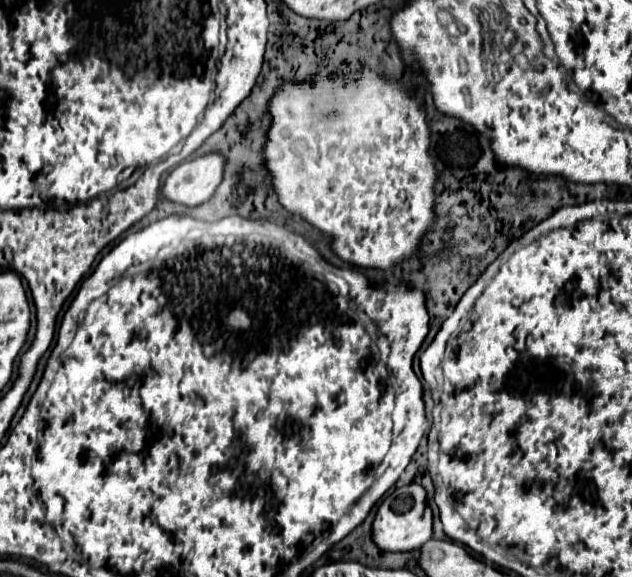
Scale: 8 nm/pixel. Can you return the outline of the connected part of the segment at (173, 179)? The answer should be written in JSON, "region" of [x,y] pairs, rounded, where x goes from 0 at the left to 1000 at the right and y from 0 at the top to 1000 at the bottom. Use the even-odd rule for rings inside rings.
{"region":[[[324,267],[305,274],[299,284],[280,288],[267,302],[264,319],[258,326],[261,343],[293,357],[315,357],[328,350],[353,312],[356,284],[359,277],[353,267]],[[296,308],[302,312],[296,315]]]}

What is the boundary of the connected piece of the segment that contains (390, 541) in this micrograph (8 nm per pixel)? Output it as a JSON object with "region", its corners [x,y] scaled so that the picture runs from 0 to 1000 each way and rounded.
{"region":[[[644,839],[619,853],[600,877],[590,905],[590,936],[603,953],[641,957],[666,950],[685,929],[685,887],[676,873],[676,853],[663,839]]]}

